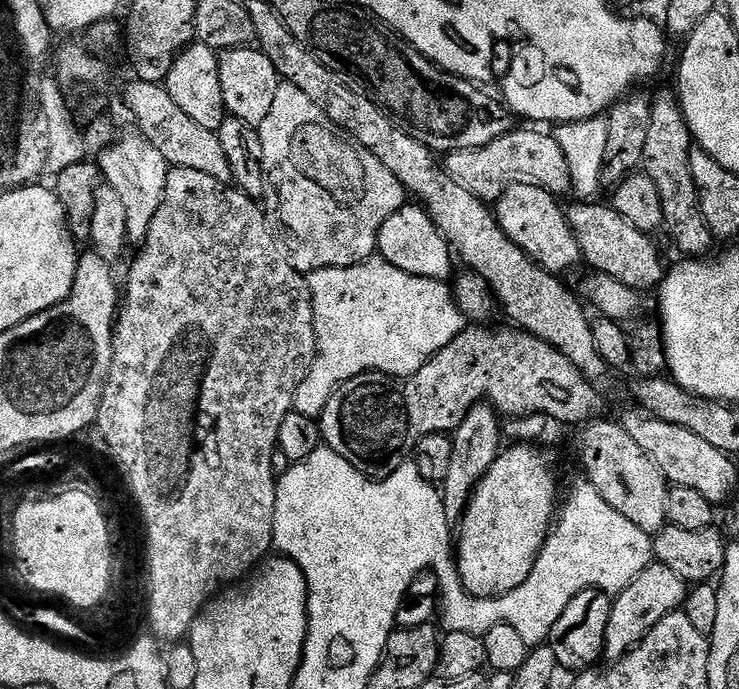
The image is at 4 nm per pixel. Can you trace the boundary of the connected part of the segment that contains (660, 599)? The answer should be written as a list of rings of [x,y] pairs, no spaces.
[[[653,562],[626,586],[626,590],[615,593],[612,609],[610,610],[610,622],[606,622],[606,638],[604,639],[603,659],[608,662],[621,660],[628,655],[636,645],[662,622],[671,612],[679,612],[683,609],[684,600],[688,597],[690,584],[679,577],[670,566],[662,566]]]

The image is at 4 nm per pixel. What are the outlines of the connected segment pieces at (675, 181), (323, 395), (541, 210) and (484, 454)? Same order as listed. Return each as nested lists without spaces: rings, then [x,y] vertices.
[[[655,93],[650,114],[650,130],[646,137],[646,147],[642,150],[640,163],[643,172],[654,182],[658,189],[658,198],[662,198],[664,228],[672,235],[676,248],[688,258],[704,258],[714,245],[710,226],[702,218],[702,206],[698,198],[698,186],[690,175],[690,150],[694,147],[692,131],[680,108],[680,101],[675,95]]]
[[[379,258],[363,260],[361,264],[355,264],[349,268],[323,268],[322,270],[314,270],[307,273],[306,279],[310,286],[312,305],[314,306],[316,361],[310,370],[310,374],[306,374],[302,386],[298,386],[298,394],[294,394],[292,407],[298,414],[306,414],[313,418],[319,418],[324,412],[326,402],[330,402],[330,398],[336,393],[336,389],[342,387],[350,378],[360,376],[364,372],[383,372],[386,376],[395,376],[397,378],[413,376],[415,372],[422,370],[422,366],[426,366],[426,362],[431,356],[438,354],[438,350],[442,350],[450,341],[458,338],[458,334],[466,326],[466,317],[460,313],[460,307],[457,306],[454,299],[453,289],[445,281],[431,280],[430,278],[415,276],[414,274],[406,274],[406,270],[398,270],[398,266],[390,266],[390,262]]]
[[[510,184],[504,195],[494,204],[494,215],[500,229],[526,253],[531,260],[542,265],[548,272],[565,274],[577,263],[581,263],[580,247],[568,225],[565,209],[560,209],[561,201],[538,186]]]
[[[481,402],[472,407],[470,414],[466,414],[466,418],[462,418],[462,426],[456,428],[452,436],[453,453],[450,470],[447,471],[442,483],[444,509],[449,522],[459,521],[460,517],[464,515],[468,509],[468,499],[471,498],[472,491],[490,470],[490,466],[494,466],[494,462],[499,458],[502,451],[500,423],[502,420],[496,409],[487,402]]]

